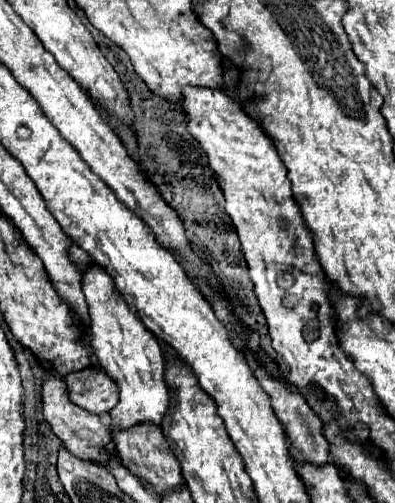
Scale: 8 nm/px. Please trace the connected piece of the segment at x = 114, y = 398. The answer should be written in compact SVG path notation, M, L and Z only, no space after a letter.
M100 367L70 373L64 377L64 383L68 397L90 413L100 415L118 403L118 387Z

